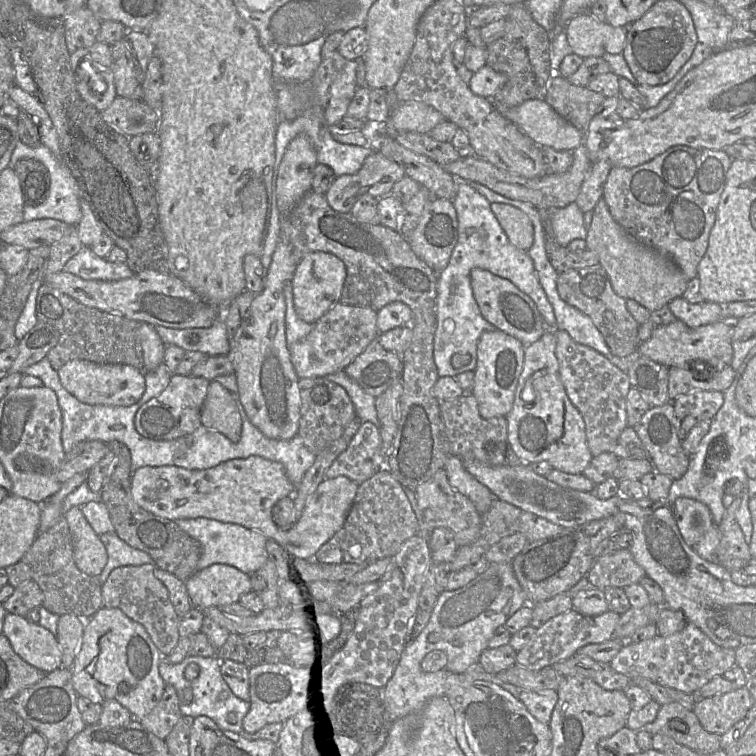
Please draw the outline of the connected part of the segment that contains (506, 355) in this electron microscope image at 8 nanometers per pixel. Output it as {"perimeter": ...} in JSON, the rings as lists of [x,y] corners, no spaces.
{"perimeter":[[[499,330],[485,331],[477,344],[477,363],[471,392],[485,419],[506,417],[511,411],[524,361],[524,345],[515,337]]]}

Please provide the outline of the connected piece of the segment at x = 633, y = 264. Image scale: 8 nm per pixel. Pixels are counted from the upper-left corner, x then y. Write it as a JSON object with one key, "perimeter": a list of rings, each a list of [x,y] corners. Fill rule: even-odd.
{"perimeter":[[[601,198],[592,211],[592,221],[585,238],[586,249],[598,256],[599,264],[609,276],[615,293],[633,299],[648,311],[661,309],[675,298],[682,297],[688,279],[677,265],[627,233],[612,217],[606,201]]]}

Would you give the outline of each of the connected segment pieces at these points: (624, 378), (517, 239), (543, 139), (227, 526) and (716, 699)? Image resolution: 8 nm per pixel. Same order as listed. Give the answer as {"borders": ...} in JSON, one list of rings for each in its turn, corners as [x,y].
{"borders":[[[[556,328],[555,335],[558,373],[569,399],[584,419],[589,450],[593,456],[612,452],[615,441],[628,426],[626,397],[631,388],[628,375],[598,351],[575,342],[566,331]]],[[[490,203],[490,208],[510,243],[520,250],[528,251],[534,242],[534,229],[527,214],[505,203]]],[[[527,100],[502,115],[541,147],[573,152],[584,142],[584,134],[557,114],[545,100]]],[[[208,518],[177,519],[176,524],[181,530],[198,541],[202,553],[197,564],[201,570],[213,564],[227,564],[243,572],[260,569],[268,561],[266,542],[268,537],[253,529],[234,523],[220,522]]],[[[742,687],[709,698],[699,697],[692,711],[705,731],[722,736],[746,716],[751,705],[751,695]]]]}

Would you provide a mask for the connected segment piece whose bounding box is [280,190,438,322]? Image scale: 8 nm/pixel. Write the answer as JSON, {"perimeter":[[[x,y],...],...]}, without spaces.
{"perimeter":[[[313,190],[304,197],[283,217],[280,228],[296,262],[310,252],[323,251],[332,253],[343,261],[346,267],[346,278],[340,301],[349,305],[370,307],[376,311],[385,305],[401,301],[410,307],[413,313],[412,322],[424,322],[435,312],[437,297],[437,273],[421,260],[411,249],[407,239],[398,231],[382,224],[369,224],[356,219],[350,212],[341,213],[330,207],[326,195]]]}

